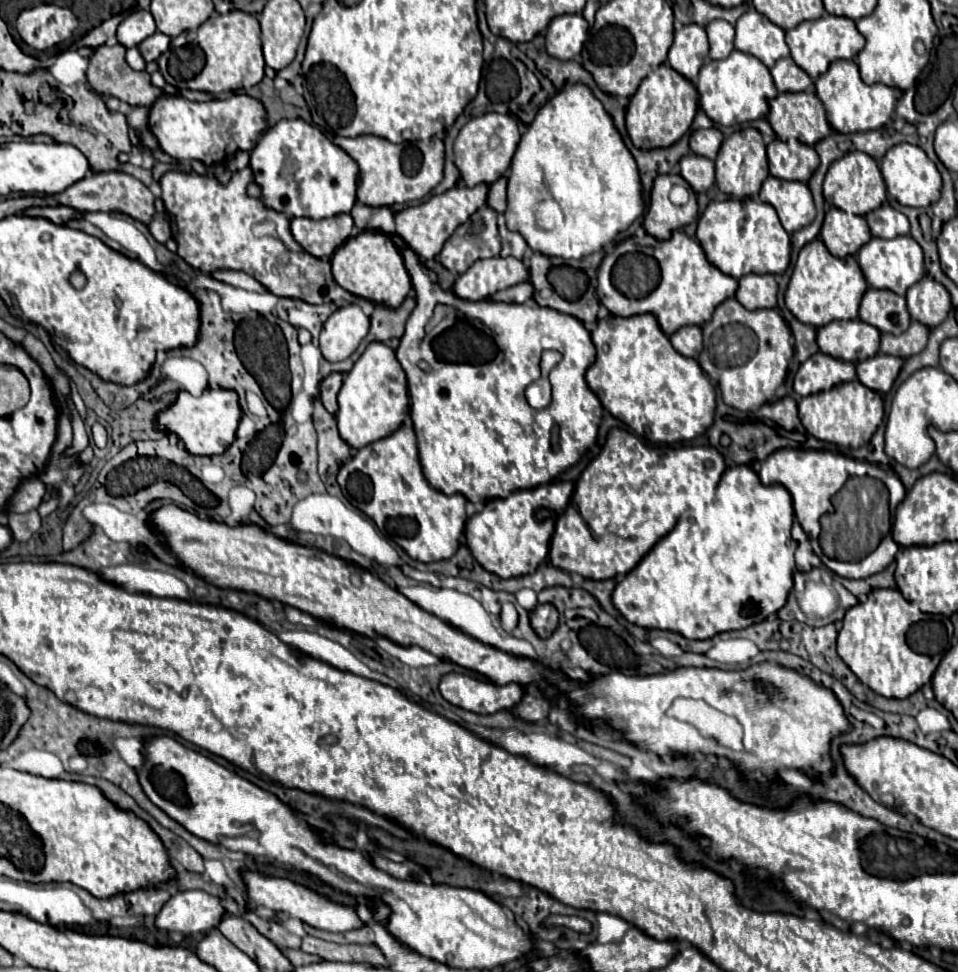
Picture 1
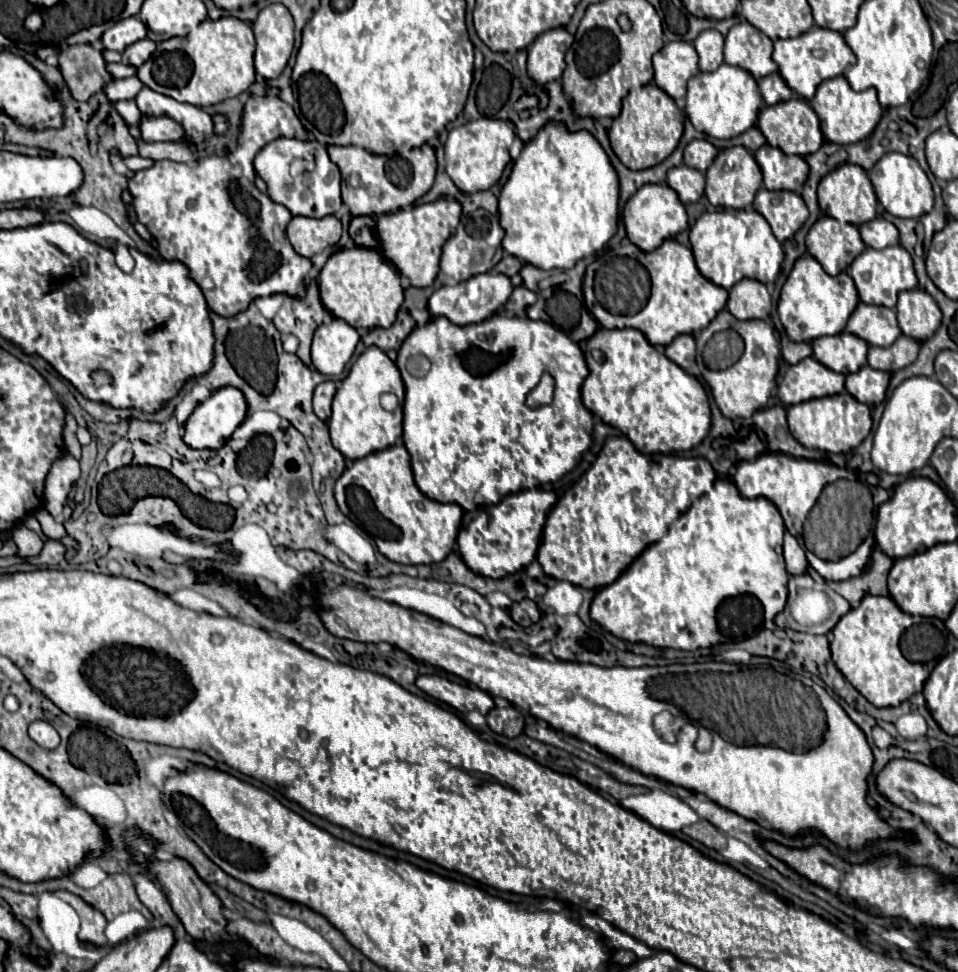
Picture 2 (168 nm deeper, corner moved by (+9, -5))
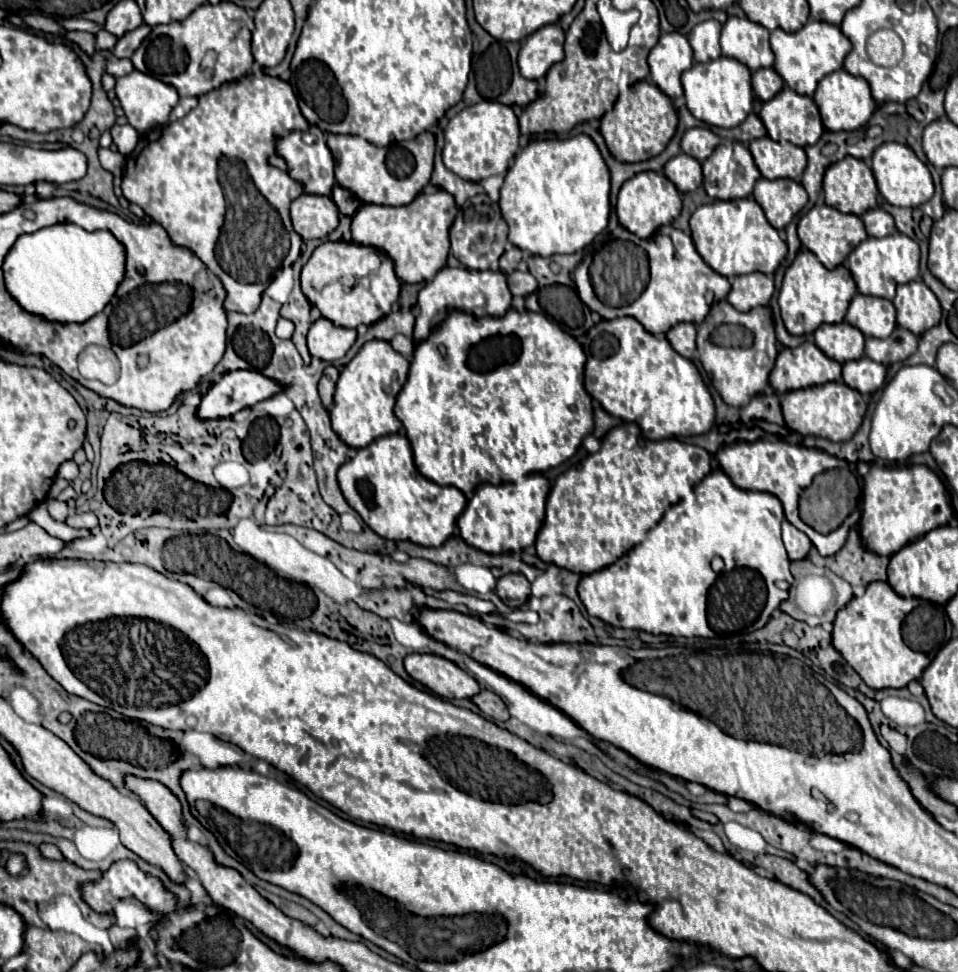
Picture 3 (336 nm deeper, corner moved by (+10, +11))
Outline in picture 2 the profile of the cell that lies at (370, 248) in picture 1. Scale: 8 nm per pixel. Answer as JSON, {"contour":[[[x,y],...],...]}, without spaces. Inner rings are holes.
{"contour":[[[371,248],[337,250],[323,266],[319,274],[319,292],[325,308],[353,328],[389,328],[395,322],[397,310],[403,304],[403,288],[399,272]]]}

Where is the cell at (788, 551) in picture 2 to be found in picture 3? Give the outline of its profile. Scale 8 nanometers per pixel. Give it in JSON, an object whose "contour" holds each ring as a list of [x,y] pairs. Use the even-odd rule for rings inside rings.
{"contour":[[[788,520],[782,522],[782,540],[784,540],[784,546],[786,546],[790,560],[806,558],[808,550],[812,548],[810,538],[804,532],[800,532],[798,528],[794,528]]]}

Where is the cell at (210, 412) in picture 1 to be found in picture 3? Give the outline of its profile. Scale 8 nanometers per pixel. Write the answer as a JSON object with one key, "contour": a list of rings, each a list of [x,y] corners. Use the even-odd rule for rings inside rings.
{"contour":[[[234,370],[224,374],[222,380],[208,390],[198,408],[198,416],[202,420],[230,418],[238,410],[254,406],[282,390],[280,382],[260,374],[258,370]]]}

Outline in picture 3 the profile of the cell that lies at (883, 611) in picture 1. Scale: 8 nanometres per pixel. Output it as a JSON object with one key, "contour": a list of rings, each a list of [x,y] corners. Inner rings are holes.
{"contour":[[[876,582],[868,584],[864,596],[852,598],[836,614],[832,644],[870,688],[906,688],[908,682],[918,680],[930,664],[926,654],[914,652],[904,644],[900,630],[906,614],[920,604],[920,599],[898,596],[888,582]]]}

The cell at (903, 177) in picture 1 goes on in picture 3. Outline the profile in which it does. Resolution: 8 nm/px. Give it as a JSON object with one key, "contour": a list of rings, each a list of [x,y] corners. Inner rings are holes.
{"contour":[[[884,142],[880,148],[876,148],[874,158],[872,158],[872,172],[874,172],[880,194],[892,206],[916,208],[916,206],[928,202],[934,194],[934,184],[932,184],[928,166],[924,162],[920,162],[918,156],[904,144]]]}

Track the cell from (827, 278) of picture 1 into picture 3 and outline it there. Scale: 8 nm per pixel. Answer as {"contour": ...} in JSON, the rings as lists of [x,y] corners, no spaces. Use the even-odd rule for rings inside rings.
{"contour":[[[800,250],[796,260],[784,274],[784,282],[778,296],[784,326],[794,336],[810,336],[820,324],[842,322],[854,294],[856,294],[856,284],[848,268],[836,266],[834,270],[828,270],[820,264],[820,260],[812,252]]]}

